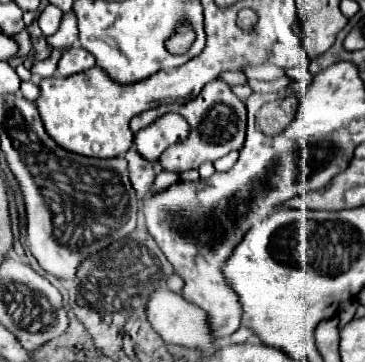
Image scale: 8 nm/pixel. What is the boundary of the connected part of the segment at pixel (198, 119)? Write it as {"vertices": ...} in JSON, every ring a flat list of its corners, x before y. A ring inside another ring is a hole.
{"vertices":[[215,79,213,83,207,83,203,87,203,91,199,93,197,99,189,101,189,103,167,103,167,105,159,105,157,109,151,109,151,111,145,111,137,117,131,119,131,131,137,133,139,129,147,127,153,119,161,117,163,113,169,113,169,111,177,111,181,113,189,125,191,125,191,133,189,133,189,139,185,143,179,143,179,145,173,145,169,147,163,155,161,155,161,167,165,171,173,171,173,173,183,173,183,171,189,171,189,169,199,169,203,163,207,161,217,161,221,157,225,157,227,153,231,151,241,151,243,147,243,141,245,141,245,127,247,127,247,109,243,105,241,99,237,99,229,85]]}

